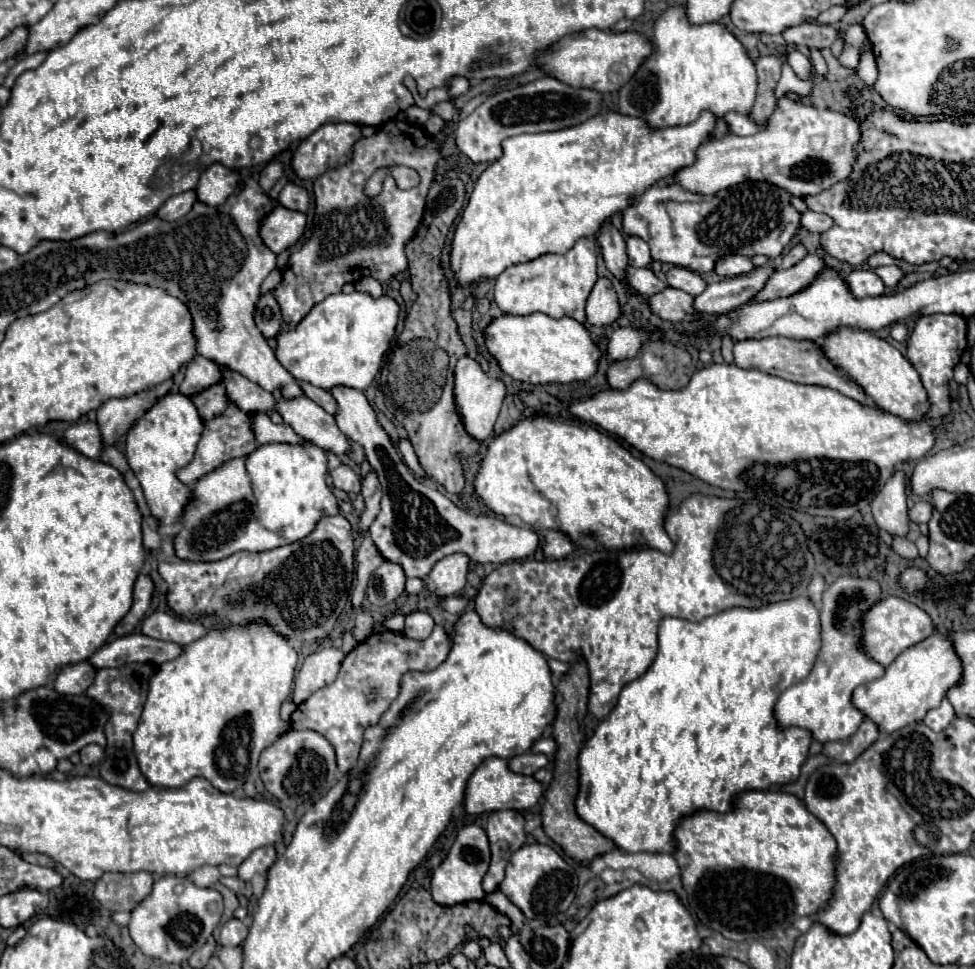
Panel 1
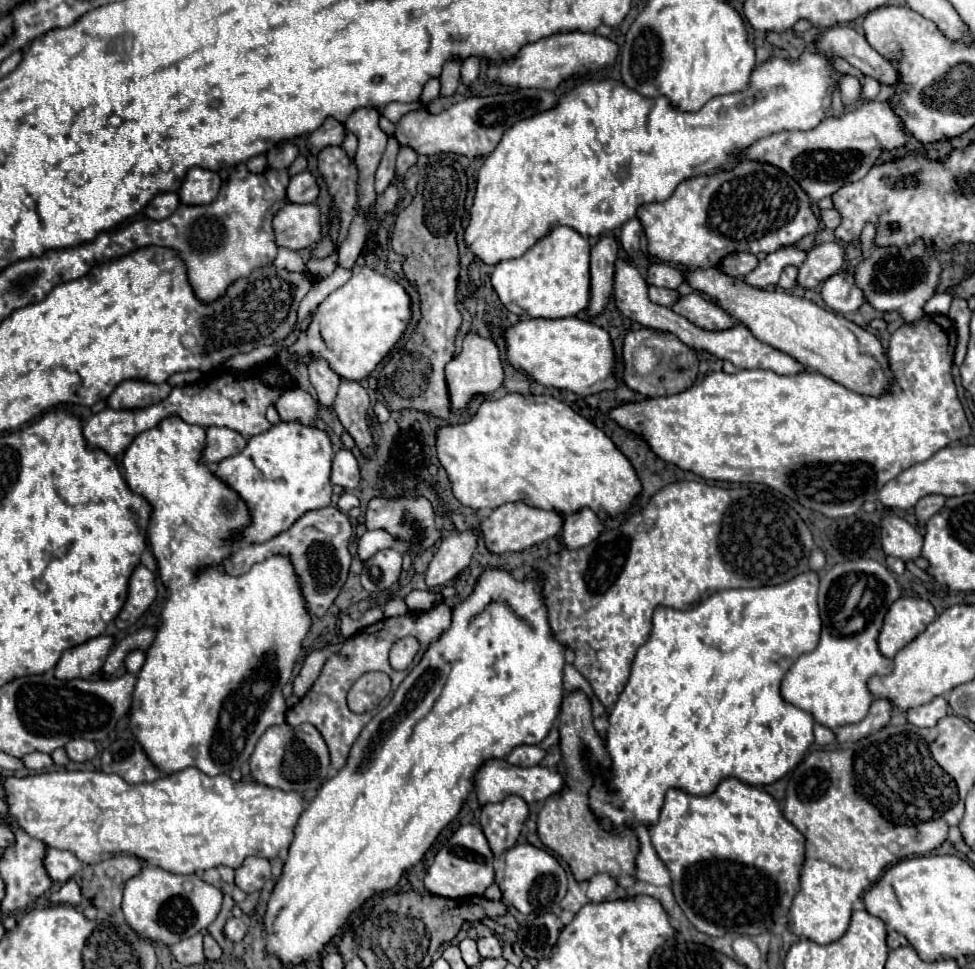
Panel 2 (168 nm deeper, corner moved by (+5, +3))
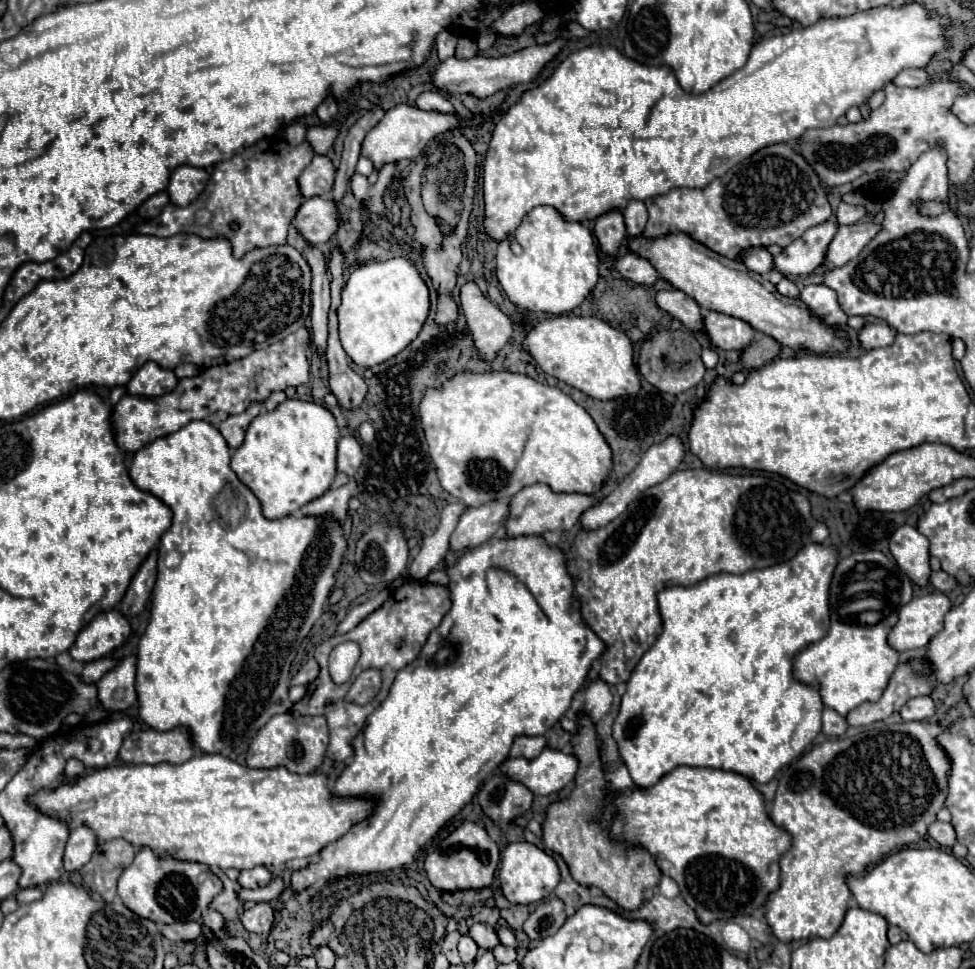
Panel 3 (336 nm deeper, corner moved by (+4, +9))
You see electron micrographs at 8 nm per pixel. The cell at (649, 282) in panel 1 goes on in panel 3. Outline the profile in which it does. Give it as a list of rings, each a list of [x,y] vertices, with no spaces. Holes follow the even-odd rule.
[[[664,288],[656,294],[656,304],[686,324],[690,330],[702,330],[702,308],[698,302],[676,288]]]

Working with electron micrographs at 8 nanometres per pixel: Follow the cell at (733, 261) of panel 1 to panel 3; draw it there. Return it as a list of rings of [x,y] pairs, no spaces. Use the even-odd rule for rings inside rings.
[[[750,248],[740,254],[740,260],[746,264],[748,270],[756,274],[768,274],[772,270],[772,256],[768,254],[766,248]]]

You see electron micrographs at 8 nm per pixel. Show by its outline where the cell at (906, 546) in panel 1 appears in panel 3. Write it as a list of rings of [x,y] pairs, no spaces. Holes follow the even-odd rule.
[[[932,572],[930,574],[930,584],[936,588],[936,590],[940,590],[940,592],[950,592],[952,588],[956,588],[956,582],[954,582],[954,578],[950,578],[946,572]]]

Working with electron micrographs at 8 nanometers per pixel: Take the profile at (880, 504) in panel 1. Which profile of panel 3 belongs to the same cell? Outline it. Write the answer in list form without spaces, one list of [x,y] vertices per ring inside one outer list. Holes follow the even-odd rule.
[[[900,526],[890,536],[890,552],[898,566],[918,584],[926,586],[930,576],[928,564],[928,538],[920,534],[914,526]]]

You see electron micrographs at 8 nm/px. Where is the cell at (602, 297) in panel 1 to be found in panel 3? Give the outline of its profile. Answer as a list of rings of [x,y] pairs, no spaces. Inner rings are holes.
[[[612,210],[612,212],[596,218],[594,234],[596,234],[596,240],[600,244],[602,254],[606,258],[612,258],[626,238],[626,226],[622,220],[622,212]]]

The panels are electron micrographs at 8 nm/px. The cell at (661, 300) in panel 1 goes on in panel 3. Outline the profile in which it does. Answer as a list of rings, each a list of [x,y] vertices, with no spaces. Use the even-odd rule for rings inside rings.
[[[714,310],[704,314],[704,330],[710,342],[722,350],[742,350],[756,338],[756,332],[750,324]]]

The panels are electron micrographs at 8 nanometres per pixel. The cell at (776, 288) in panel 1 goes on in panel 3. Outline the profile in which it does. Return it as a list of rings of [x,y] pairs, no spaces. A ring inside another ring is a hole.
[[[870,220],[852,224],[852,226],[838,226],[838,232],[826,250],[824,266],[838,268],[850,262],[876,236],[878,230],[880,230],[880,224],[874,224]]]

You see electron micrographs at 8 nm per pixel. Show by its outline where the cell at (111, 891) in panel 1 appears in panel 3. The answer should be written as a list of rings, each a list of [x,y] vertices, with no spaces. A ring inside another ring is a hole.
[[[122,838],[100,844],[90,862],[80,868],[84,886],[98,892],[104,902],[112,902],[116,898],[116,882],[122,870],[126,870],[126,866],[134,860],[134,854],[134,846]]]

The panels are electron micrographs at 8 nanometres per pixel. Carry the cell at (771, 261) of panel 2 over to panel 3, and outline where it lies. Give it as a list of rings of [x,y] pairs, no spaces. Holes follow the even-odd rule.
[[[824,222],[806,230],[790,246],[774,256],[774,270],[784,276],[806,276],[824,262],[824,252],[836,234],[836,222]]]

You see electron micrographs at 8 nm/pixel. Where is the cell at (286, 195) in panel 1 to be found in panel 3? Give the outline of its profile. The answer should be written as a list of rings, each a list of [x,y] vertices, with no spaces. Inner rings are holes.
[[[314,156],[310,166],[306,166],[298,178],[298,186],[302,190],[302,196],[304,198],[326,196],[332,190],[334,174],[336,174],[336,170],[326,156]]]

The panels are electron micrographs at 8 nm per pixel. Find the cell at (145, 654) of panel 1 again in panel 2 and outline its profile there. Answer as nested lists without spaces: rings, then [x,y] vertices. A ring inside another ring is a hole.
[[[133,650],[133,652],[129,652],[127,658],[125,658],[125,668],[127,668],[127,672],[137,674],[137,672],[141,670],[143,662],[145,662],[145,652],[141,652],[141,650]]]

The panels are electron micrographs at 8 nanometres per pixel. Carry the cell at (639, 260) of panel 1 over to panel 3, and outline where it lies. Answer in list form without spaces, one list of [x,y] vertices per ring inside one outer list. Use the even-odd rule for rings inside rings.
[[[632,200],[622,214],[624,214],[624,222],[626,222],[628,236],[632,236],[632,238],[640,236],[642,230],[644,230],[644,226],[646,226],[646,220],[648,220],[648,212],[646,212],[644,202]]]

